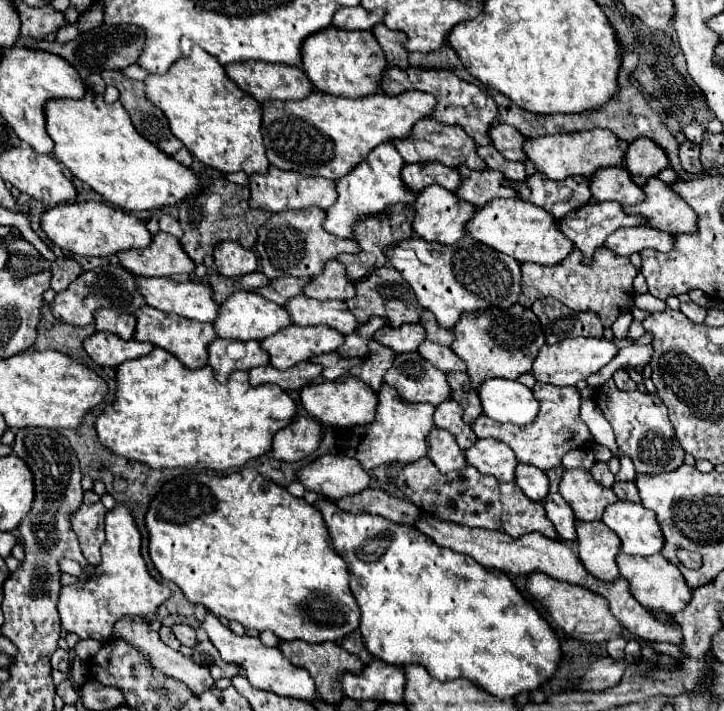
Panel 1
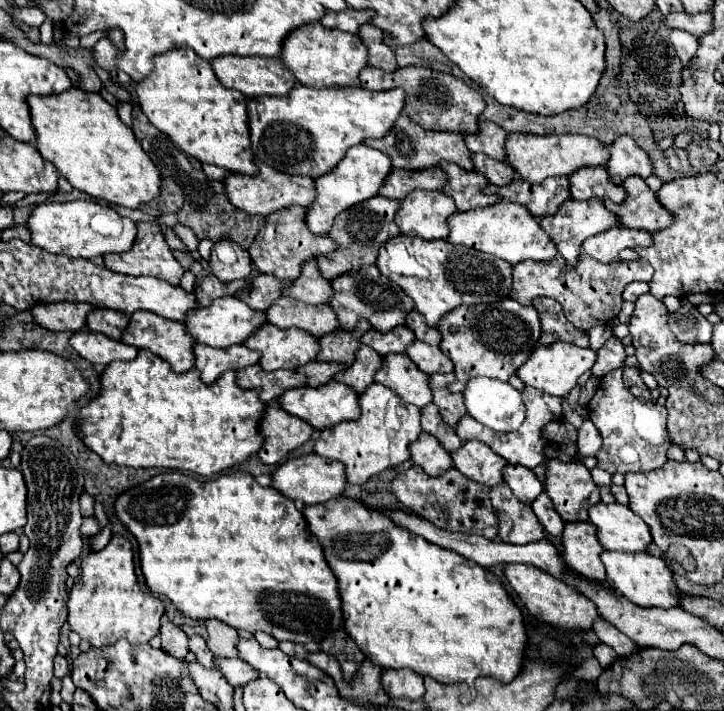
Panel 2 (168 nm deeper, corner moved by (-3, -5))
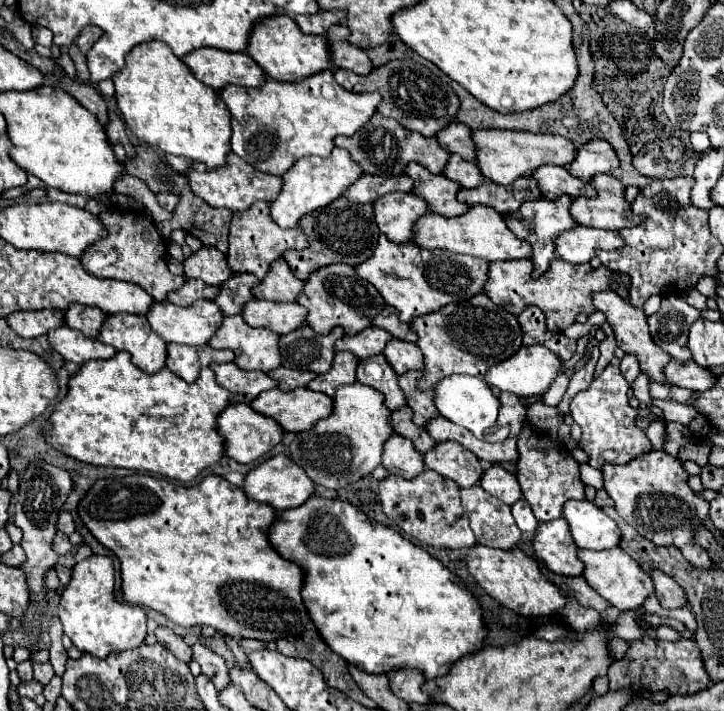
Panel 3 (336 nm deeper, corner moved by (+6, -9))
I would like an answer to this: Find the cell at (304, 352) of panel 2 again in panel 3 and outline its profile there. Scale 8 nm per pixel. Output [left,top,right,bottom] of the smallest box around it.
[210,315,282,371]

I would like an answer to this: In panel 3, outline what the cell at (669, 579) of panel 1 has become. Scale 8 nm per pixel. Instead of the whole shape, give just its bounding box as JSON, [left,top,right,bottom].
[578,547,654,611]

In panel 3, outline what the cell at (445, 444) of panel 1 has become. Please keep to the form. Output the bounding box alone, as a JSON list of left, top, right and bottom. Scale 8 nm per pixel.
[382,435,426,479]

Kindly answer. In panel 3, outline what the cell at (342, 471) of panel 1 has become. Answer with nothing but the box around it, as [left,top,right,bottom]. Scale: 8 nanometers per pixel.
[244,455,316,511]

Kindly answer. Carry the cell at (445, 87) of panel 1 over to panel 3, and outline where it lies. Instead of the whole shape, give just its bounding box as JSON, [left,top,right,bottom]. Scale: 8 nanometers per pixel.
[334,61,460,137]

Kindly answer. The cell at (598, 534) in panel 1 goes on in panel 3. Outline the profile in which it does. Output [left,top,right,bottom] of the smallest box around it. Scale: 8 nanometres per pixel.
[534,519,584,575]

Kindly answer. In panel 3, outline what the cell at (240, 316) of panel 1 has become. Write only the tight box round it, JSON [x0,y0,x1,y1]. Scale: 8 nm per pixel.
[146,299,224,347]

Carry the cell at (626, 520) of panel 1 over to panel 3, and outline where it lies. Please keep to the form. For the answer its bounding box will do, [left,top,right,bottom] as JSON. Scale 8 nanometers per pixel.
[564,501,622,551]

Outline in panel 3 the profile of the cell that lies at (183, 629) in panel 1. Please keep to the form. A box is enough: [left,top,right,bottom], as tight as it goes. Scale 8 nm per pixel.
[192,643,230,691]

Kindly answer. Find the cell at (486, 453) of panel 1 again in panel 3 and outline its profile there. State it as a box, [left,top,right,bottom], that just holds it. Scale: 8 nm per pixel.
[424,441,484,487]

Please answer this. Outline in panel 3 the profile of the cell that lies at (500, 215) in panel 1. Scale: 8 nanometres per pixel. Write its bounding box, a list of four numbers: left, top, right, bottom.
[414,205,532,263]

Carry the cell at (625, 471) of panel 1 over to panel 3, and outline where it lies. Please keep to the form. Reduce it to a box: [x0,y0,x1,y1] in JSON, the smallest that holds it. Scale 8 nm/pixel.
[580,465,604,489]

